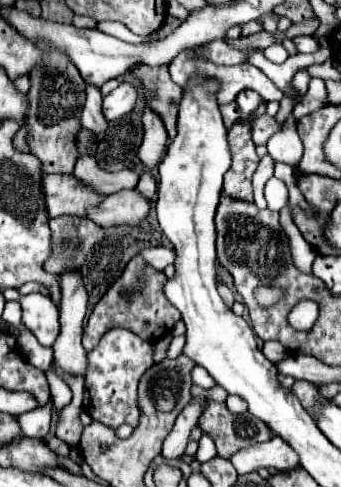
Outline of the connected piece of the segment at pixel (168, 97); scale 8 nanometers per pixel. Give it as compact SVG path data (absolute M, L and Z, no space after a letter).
M136 67L132 71L134 77L144 83L146 103L162 117L168 137L176 137L176 117L178 117L178 103L182 97L182 89L170 79L168 67Z

